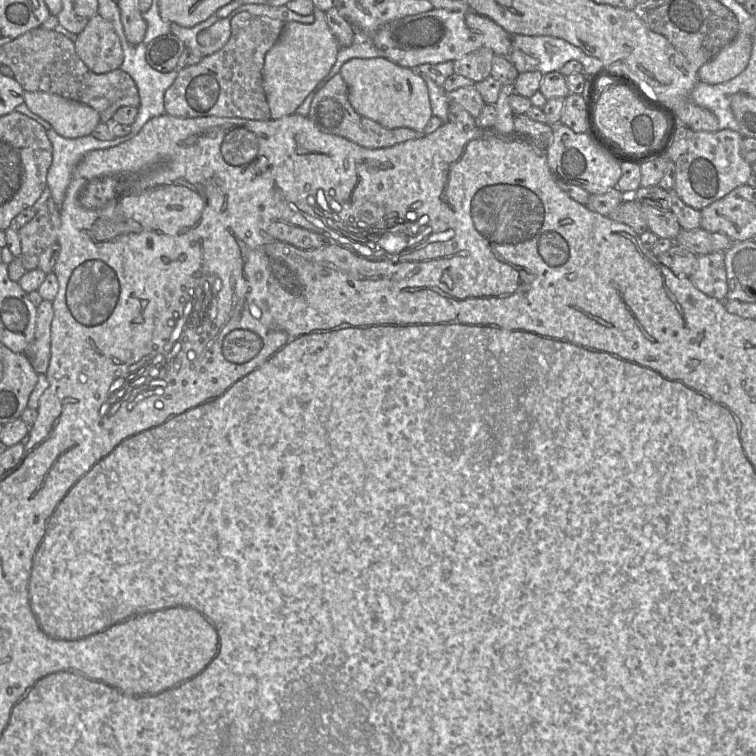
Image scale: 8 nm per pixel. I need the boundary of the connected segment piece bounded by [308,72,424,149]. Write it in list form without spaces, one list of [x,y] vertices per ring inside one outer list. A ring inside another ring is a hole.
[[[340,72],[315,93],[309,109],[309,119],[321,131],[341,136],[366,148],[390,147],[424,135],[424,133],[419,133],[411,128],[389,129],[357,113],[349,101],[348,87]]]

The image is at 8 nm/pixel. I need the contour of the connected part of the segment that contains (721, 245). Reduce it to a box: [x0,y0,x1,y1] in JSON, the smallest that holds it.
[674,227,733,256]

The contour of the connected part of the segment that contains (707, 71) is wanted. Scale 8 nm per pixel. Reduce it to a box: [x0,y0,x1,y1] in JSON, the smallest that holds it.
[698,35,752,84]

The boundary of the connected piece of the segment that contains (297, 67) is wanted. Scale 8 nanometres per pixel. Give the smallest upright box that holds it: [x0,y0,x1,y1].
[262,7,340,119]

